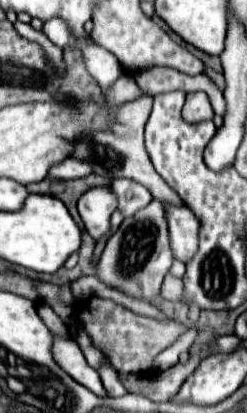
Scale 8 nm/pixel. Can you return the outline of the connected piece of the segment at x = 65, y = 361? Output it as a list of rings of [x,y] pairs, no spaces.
[[[55,337],[55,345],[53,345],[53,353],[55,353],[55,361],[59,361],[61,369],[65,373],[69,373],[77,383],[81,383],[83,387],[87,387],[89,391],[93,391],[97,397],[107,397],[99,373],[87,365],[79,345],[75,343],[75,339],[61,339]]]

